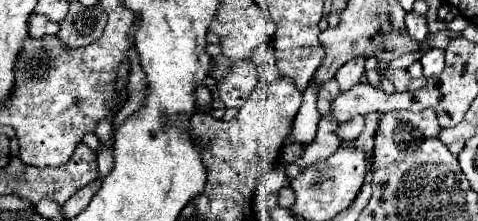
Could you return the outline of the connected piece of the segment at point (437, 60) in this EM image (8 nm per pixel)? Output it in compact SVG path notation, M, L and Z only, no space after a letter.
M432 48L428 50L422 58L422 68L424 68L424 76L430 78L430 76L438 76L442 70L444 70L444 50L438 50L438 48Z

